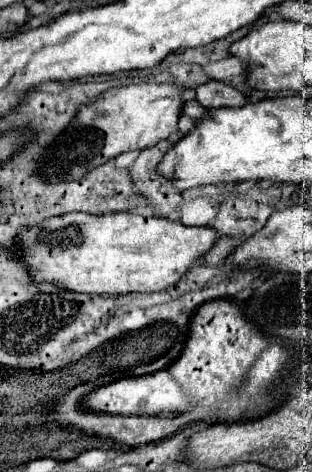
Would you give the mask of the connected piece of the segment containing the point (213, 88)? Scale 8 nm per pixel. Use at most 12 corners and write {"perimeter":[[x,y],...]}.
{"perimeter":[[208,81],[196,87],[206,107],[238,107],[246,99],[234,87]]}

